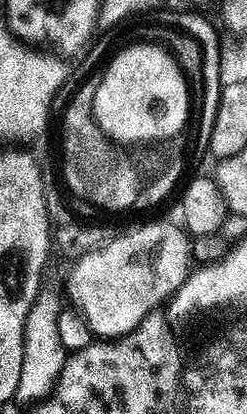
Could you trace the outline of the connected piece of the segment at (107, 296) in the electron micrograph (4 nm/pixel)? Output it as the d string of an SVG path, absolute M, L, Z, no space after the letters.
M150 221L147 225L138 225L135 229L130 229L127 233L122 233L119 235L111 236L108 243L104 243L104 247L96 247L96 251L88 251L88 255L77 258L73 262L74 265L70 269L70 278L66 281L66 293L70 296L69 304L73 308L78 310L78 314L85 319L90 328L91 334L98 339L113 339L116 337L123 337L125 333L132 332L143 319L146 318L150 313L155 312L159 308L158 305L165 302L167 299L174 296L176 290L178 290L179 285L190 276L192 272L192 264L190 265L190 253L192 257L192 241L188 236L185 228L181 224L175 223L173 225L170 221Z

